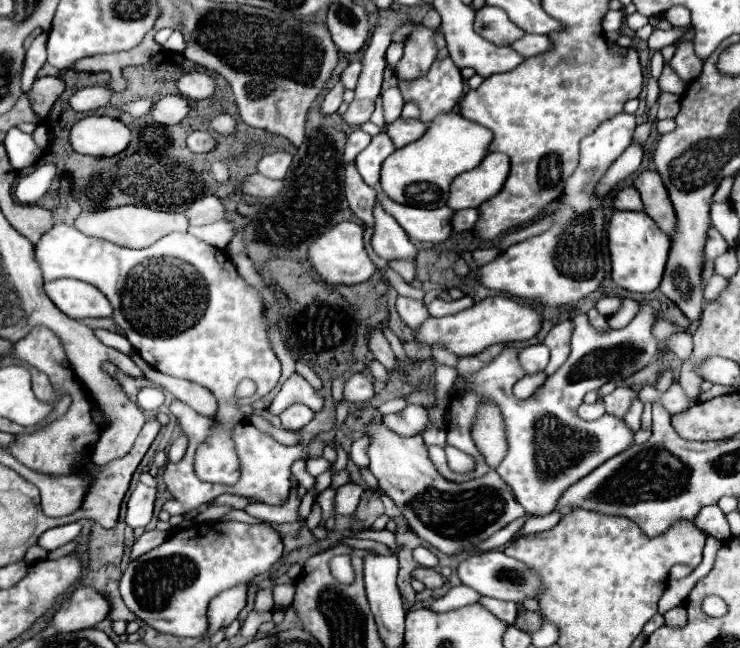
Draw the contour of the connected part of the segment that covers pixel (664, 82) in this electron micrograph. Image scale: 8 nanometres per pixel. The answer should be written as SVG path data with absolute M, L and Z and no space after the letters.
M664 65L658 85L660 85L660 91L668 91L668 93L676 93L676 95L682 95L686 89L686 83L680 77L676 77L676 73L670 69L670 65Z

